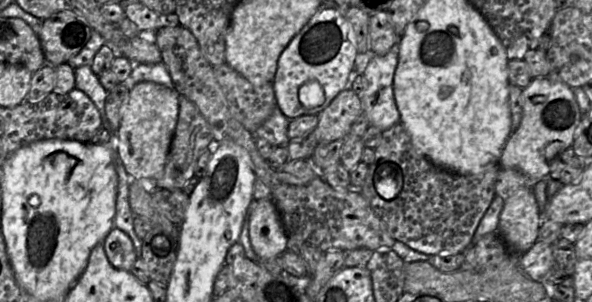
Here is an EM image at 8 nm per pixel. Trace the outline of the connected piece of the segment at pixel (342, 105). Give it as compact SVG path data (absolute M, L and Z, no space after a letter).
M343 89L318 114L319 122L314 129L314 135L318 143L346 138L352 124L362 111L362 101L358 95L351 89Z

